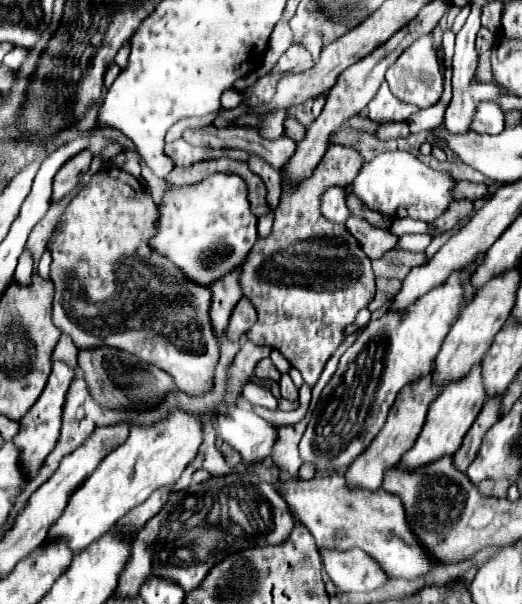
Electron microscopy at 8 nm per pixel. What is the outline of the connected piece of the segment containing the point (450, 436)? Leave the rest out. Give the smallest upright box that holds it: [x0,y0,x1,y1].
[400,365,486,469]

